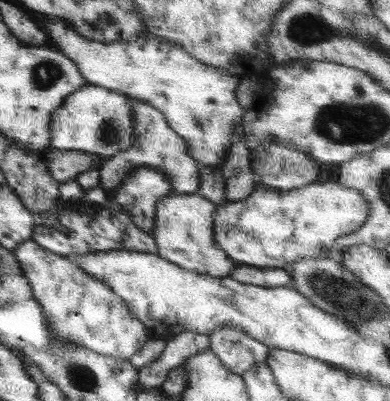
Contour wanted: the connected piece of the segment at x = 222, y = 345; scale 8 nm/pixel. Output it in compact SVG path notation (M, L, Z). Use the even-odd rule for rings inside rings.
M222 327L210 335L210 348L230 371L243 375L251 366L265 364L269 348L236 327Z

